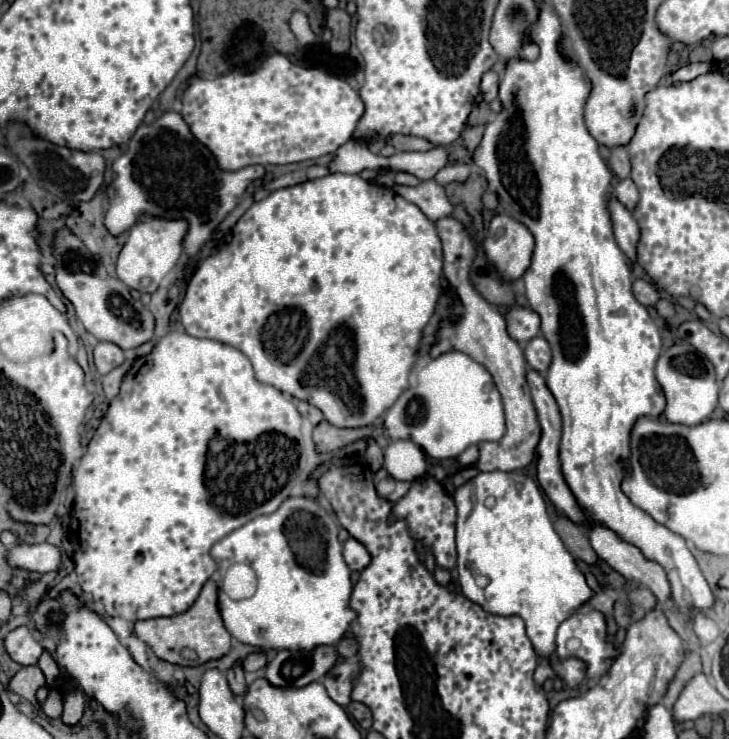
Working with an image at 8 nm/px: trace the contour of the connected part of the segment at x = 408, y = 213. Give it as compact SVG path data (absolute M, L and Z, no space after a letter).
M333 172L317 180L275 190L267 198L253 202L231 232L223 236L217 252L197 264L193 276L187 280L185 296L179 304L179 320L189 336L211 338L241 350L251 360L255 378L259 382L271 384L299 400L303 400L303 390L309 390L307 402L319 408L329 424L339 428L363 428L377 424L381 416L397 402L397 396L409 388L409 374L417 362L423 330L429 326L439 304L441 270L443 250L439 234L435 224L415 204L407 202L391 188L381 186L375 180L363 180L359 174Z

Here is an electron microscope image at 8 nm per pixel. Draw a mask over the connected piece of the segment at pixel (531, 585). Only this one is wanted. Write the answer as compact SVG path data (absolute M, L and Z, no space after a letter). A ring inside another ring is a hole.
M479 472L473 480L457 488L453 498L457 510L455 539L461 592L487 612L521 616L535 652L551 660L557 676L563 678L569 688L585 690L585 666L575 658L557 662L553 652L555 632L561 620L579 610L593 592L585 576L575 570L575 558L557 536L537 482L521 472ZM487 496L495 496L497 500L491 510L483 504ZM475 576L487 576L489 584L479 588Z

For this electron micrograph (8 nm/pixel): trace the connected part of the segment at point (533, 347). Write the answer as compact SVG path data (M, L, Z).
M541 336L533 338L525 348L525 358L533 370L537 370L539 374L545 374L551 364L551 348L549 348L547 340Z

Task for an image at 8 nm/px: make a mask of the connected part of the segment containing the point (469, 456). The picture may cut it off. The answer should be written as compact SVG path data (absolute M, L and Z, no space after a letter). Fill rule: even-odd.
M469 446L469 448L457 458L457 462L463 464L463 466L473 466L473 464L477 464L477 460L479 460L479 448L477 448L477 446Z

